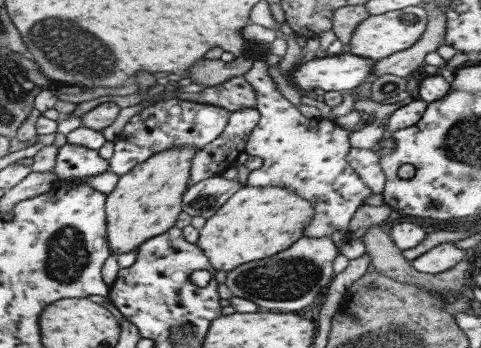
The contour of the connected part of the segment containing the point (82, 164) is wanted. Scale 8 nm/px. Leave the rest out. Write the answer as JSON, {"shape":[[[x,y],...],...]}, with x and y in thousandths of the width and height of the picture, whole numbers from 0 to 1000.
{"shape":[[[135,414],[116,428],[110,500],[123,523],[154,511],[185,511],[222,491],[222,460],[212,457],[200,431],[185,431],[156,414]]]}

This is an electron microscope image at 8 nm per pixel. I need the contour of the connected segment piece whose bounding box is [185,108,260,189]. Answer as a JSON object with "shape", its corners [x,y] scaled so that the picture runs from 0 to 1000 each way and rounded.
{"shape":[[[526,310],[478,325],[459,385],[401,445],[393,480],[393,523],[385,540],[484,480],[495,443],[507,434],[518,379],[530,368],[538,339]]]}

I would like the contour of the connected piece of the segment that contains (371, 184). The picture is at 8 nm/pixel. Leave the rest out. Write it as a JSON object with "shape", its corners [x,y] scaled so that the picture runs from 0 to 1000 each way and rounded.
{"shape":[[[726,425],[717,457],[773,557],[792,557],[800,503],[788,471],[790,448],[780,431]]]}

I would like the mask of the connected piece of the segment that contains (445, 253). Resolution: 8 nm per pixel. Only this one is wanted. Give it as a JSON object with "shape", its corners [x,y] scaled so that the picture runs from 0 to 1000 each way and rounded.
{"shape":[[[927,695],[900,707],[854,750],[854,764],[867,782],[921,782],[967,741],[967,716],[948,713],[942,698]]]}

